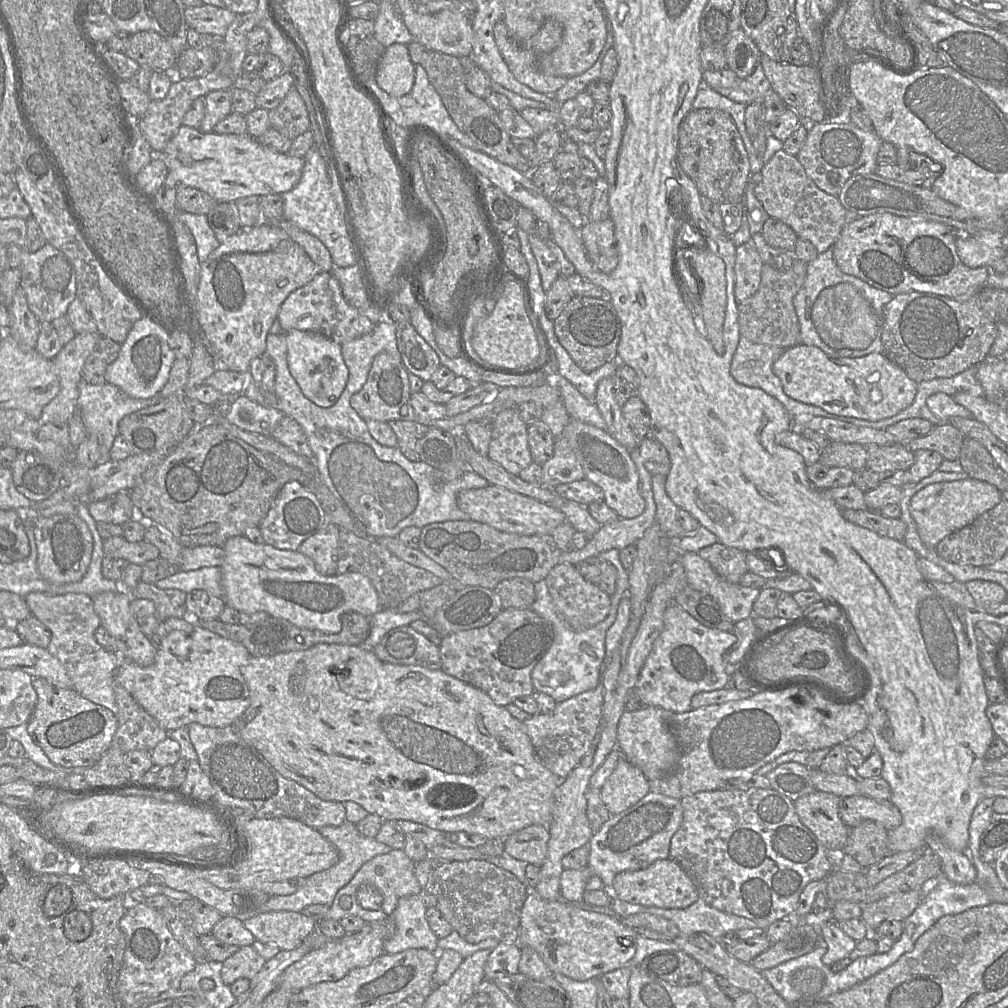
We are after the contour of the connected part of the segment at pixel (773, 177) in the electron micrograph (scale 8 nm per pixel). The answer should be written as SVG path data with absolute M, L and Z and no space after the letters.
M777 151L761 169L761 181L755 185L754 193L769 217L790 226L798 238L810 241L818 253L832 248L843 228L858 216L848 211L838 197L819 189L808 177L796 156Z

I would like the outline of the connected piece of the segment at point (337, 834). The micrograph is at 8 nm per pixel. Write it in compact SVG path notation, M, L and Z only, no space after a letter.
M353 801L343 802L346 809L346 821L340 826L324 826L320 832L338 850L338 861L328 869L316 872L306 878L306 883L296 892L289 895L272 895L264 905L259 908L259 913L270 911L294 911L301 912L302 909L311 904L325 904L330 906L336 893L347 885L364 863L375 856L387 854L392 848L375 838L362 835L356 824L364 819L369 813L358 803Z

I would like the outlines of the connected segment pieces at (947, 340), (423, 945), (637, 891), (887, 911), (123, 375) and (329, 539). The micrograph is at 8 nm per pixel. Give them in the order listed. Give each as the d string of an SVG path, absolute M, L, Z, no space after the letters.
M908 292L893 296L884 309L885 322L882 331L882 354L903 369L917 384L936 378L950 378L984 361L997 335L996 324L982 311L978 295L965 299Z
M420 894L399 899L388 917L394 925L394 933L384 941L384 953L397 954L410 948L439 951L438 937L428 924L426 909L427 905Z
M673 859L657 860L645 869L618 873L610 890L585 891L583 902L588 905L610 906L612 895L631 904L663 909L683 909L692 905L700 897L688 874Z
M921 890L890 894L875 902L862 904L861 920L870 930L876 929L888 919L905 920L918 906L923 897Z
M147 317L138 320L122 344L118 358L107 367L106 382L135 399L148 399L160 393L176 359L168 345L169 335Z
M327 523L298 548L300 553L313 560L316 570L322 575L336 574L339 532L338 526Z

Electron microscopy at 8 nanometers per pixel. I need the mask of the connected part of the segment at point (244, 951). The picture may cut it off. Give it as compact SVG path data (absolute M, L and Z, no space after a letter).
M253 946L240 947L235 954L222 962L221 978L230 986L240 978L253 979L264 966L266 960Z

